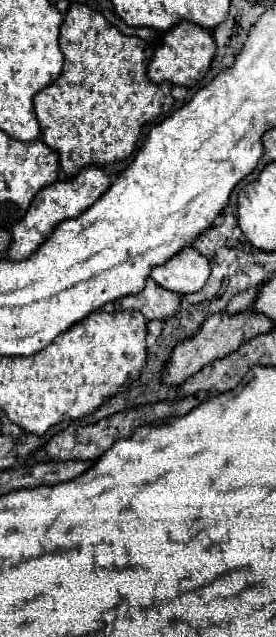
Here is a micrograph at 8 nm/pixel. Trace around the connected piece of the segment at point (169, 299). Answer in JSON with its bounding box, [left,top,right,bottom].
[115,277,179,319]

